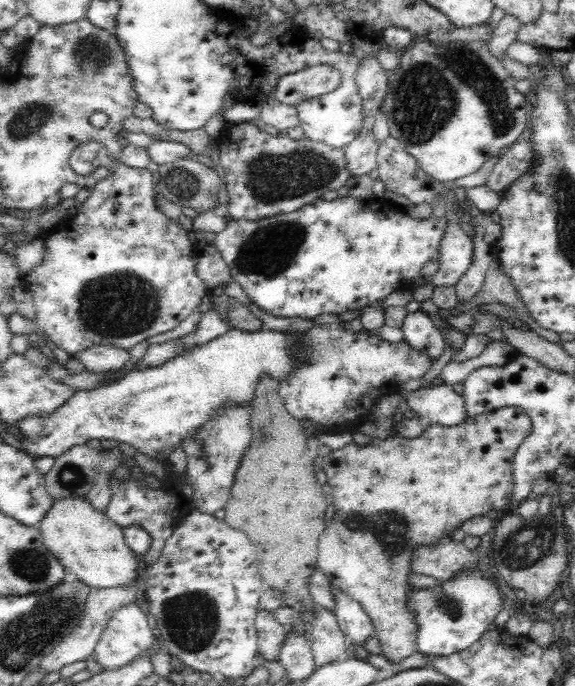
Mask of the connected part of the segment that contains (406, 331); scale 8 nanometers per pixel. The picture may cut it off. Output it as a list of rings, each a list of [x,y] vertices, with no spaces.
[[[418,309],[404,315],[401,326],[404,342],[424,352],[430,359],[438,359],[444,351],[445,339],[428,313]]]

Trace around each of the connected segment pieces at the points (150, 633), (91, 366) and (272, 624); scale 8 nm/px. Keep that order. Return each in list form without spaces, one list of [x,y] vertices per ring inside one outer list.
[[[130,603],[122,605],[114,612],[111,620],[106,625],[104,632],[100,635],[98,644],[93,652],[96,661],[100,662],[104,669],[114,670],[123,664],[128,664],[135,656],[145,651],[153,641],[155,629],[145,604]]]
[[[97,345],[76,354],[76,358],[86,367],[85,371],[114,373],[127,366],[132,357],[129,350]]]
[[[259,609],[255,619],[257,632],[257,652],[266,659],[277,660],[282,641],[286,634],[286,626],[280,624],[273,611]]]

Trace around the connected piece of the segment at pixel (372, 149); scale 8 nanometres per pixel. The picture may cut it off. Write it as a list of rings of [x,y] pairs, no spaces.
[[[365,129],[356,136],[357,138],[344,148],[344,168],[350,177],[368,175],[377,168],[378,145],[373,134]]]

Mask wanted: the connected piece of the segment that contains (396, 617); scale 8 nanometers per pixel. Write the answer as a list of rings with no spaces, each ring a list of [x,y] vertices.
[[[500,408],[498,411],[478,416],[474,421],[462,422],[458,426],[446,428],[438,424],[426,423],[426,428],[422,436],[418,438],[402,438],[400,435],[386,440],[376,439],[373,445],[358,445],[354,442],[345,445],[337,451],[323,458],[323,471],[328,477],[328,484],[332,487],[333,504],[331,509],[334,511],[332,522],[325,528],[322,536],[319,538],[317,546],[317,565],[328,577],[328,580],[337,587],[344,590],[348,595],[357,600],[364,609],[365,614],[370,618],[373,626],[373,632],[378,639],[381,655],[390,664],[400,664],[406,658],[412,656],[416,646],[416,625],[412,621],[412,615],[405,607],[405,592],[410,587],[406,584],[406,575],[411,572],[408,561],[412,558],[413,552],[417,549],[429,548],[430,545],[437,543],[440,537],[450,535],[451,531],[460,526],[465,520],[473,516],[486,515],[489,510],[502,512],[504,506],[509,504],[510,489],[512,487],[512,469],[510,463],[513,459],[515,448],[531,431],[530,418],[518,408]]]

